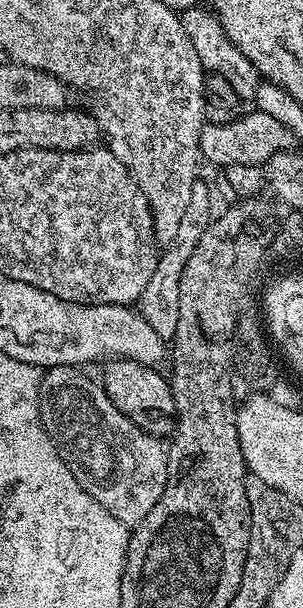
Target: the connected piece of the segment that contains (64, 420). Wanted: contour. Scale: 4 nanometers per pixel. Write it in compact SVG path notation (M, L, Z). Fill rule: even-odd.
M50 366L42 373L41 387L37 389L37 411L41 414L41 423L49 439L57 447L57 455L67 464L67 468L75 468L77 478L101 499L118 518L140 518L149 510L158 490L161 490L162 478L165 477L164 459L160 446L152 439L141 434L140 428L131 421L107 396L104 385L92 382L76 366Z

